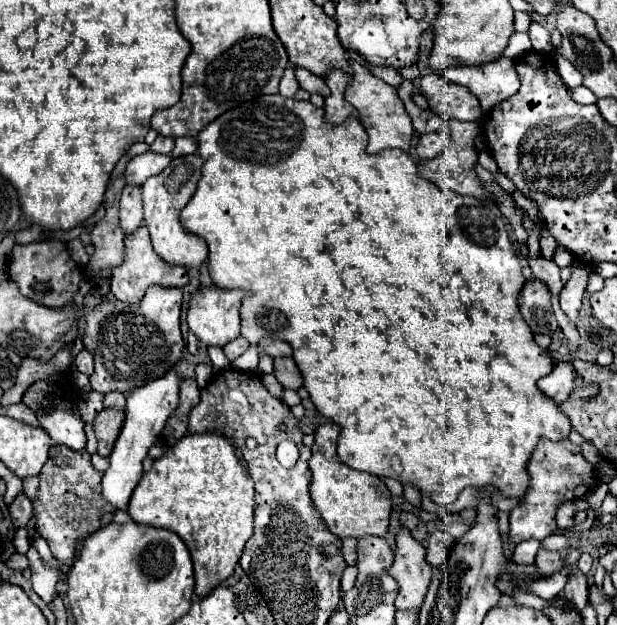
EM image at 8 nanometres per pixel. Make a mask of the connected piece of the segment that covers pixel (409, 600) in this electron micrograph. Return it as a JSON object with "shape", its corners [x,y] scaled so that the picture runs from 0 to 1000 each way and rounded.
{"shape":[[[648,840],[642,846],[642,898],[632,920],[645,930],[645,974],[681,974],[697,936],[700,907],[687,891],[687,875]]]}

